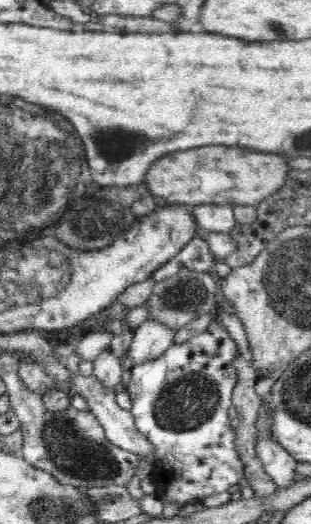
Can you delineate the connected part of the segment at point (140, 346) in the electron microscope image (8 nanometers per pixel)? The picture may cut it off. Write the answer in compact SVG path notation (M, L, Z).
M148 318L134 330L129 349L132 363L141 364L165 354L175 344L174 336L175 330Z

